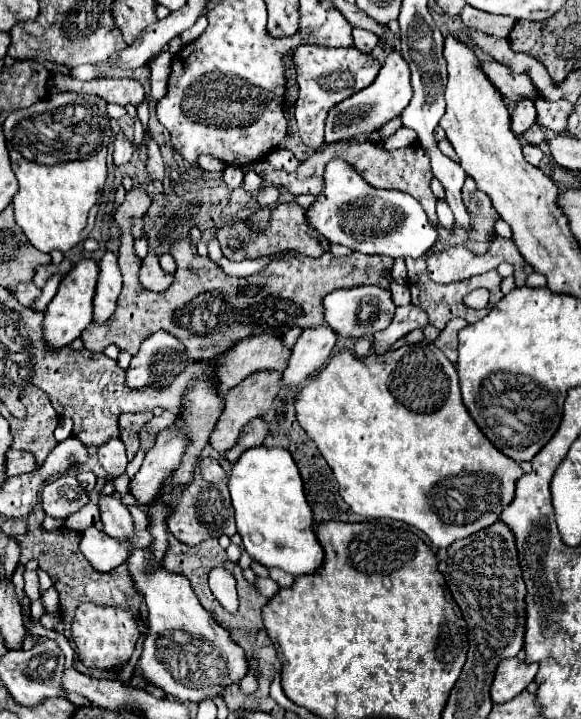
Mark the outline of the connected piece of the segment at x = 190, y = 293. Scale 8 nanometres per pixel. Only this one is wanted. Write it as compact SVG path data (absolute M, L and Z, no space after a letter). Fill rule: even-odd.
M135 187L127 193L125 203L117 209L115 219L121 225L121 247L119 247L119 267L123 273L123 291L117 301L117 311L101 325L89 325L81 339L85 347L93 353L101 353L107 345L117 345L127 353L135 355L143 339L153 335L155 331L167 331L175 335L187 349L189 359L203 361L211 359L237 345L241 339L249 335L271 333L275 337L283 337L289 327L299 325L301 329L315 327L323 323L323 303L321 299L339 289L339 287L357 287L357 285L381 285L389 287L391 281L381 275L381 269L391 271L393 259L385 255L363 255L353 253L349 257L335 257L333 253L323 253L319 259L303 257L303 255L287 255L279 261L269 263L263 271L251 277L229 277L219 271L219 267L211 259L199 259L197 253L191 251L189 241L175 241L169 253L175 259L177 269L173 285L163 293L151 293L141 287L137 281L139 261L133 253L133 237L131 237L131 217L143 217L147 207L151 205L151 197L145 187ZM245 285L263 285L261 293L255 297L239 295L237 289Z

